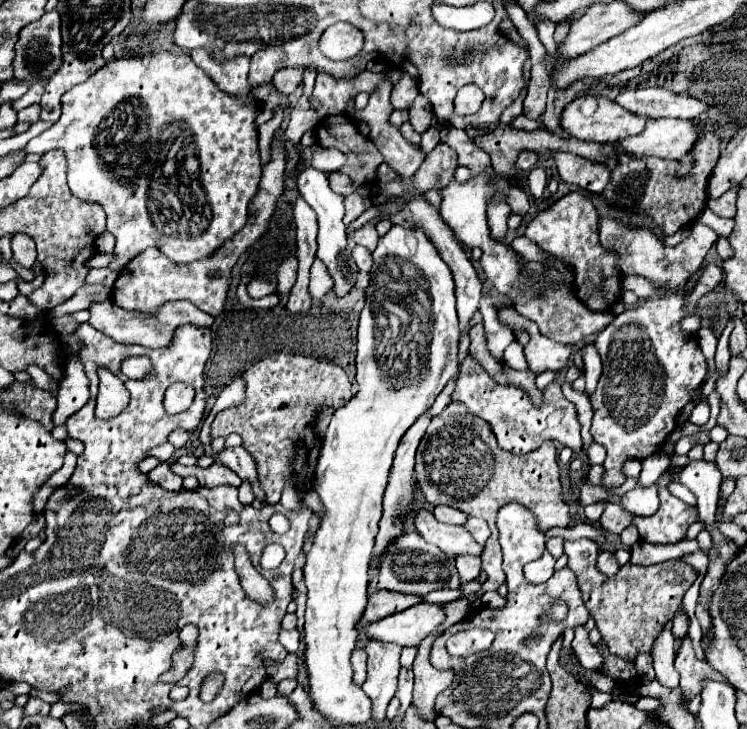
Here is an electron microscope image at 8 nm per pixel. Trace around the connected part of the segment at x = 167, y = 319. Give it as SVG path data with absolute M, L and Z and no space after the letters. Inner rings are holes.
M104 301L104 303L90 305L90 321L88 323L118 343L136 343L136 345L144 345L150 349L162 349L162 347L172 345L172 339L174 339L174 333L178 327L188 325L188 323L196 325L196 327L212 327L214 317L200 311L196 305L192 305L188 301L166 303L160 309L160 313L154 317L136 313L136 311L124 311L124 309L118 309L118 305L114 305L112 301Z

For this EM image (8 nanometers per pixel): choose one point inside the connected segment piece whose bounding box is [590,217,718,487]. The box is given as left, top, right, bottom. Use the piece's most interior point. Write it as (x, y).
(651, 366)

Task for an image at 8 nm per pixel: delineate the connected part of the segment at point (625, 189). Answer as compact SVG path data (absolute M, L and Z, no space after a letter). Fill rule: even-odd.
M702 137L702 141L698 141L698 145L694 147L694 157L696 157L696 165L690 177L682 177L682 181L674 181L676 161L666 161L658 157L652 157L652 159L620 157L616 169L610 171L610 181L602 191L602 199L608 207L626 211L628 215L652 217L652 221L662 229L664 235L674 235L676 231L690 227L708 203L706 185L720 157L720 139Z

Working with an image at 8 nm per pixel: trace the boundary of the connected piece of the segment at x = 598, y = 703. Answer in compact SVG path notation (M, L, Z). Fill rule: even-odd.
M588 688L588 691L591 695L591 707L594 708L602 708L608 701L612 700L612 694L611 693L603 693L596 690L592 690Z

